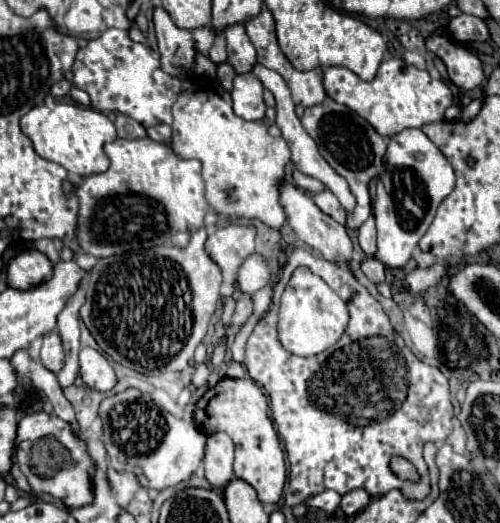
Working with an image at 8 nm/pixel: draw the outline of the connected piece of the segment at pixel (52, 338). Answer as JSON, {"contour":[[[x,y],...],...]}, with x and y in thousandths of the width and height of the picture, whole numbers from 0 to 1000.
{"contour":[[[112,635],[88,639],[80,688],[108,715],[116,715],[120,704],[128,700],[128,665],[124,665],[124,650],[120,650],[120,642]]]}

